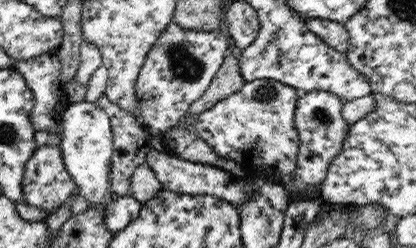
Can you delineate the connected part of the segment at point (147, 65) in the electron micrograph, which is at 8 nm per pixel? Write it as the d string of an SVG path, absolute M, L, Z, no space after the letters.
M174 21L168 24L145 57L144 65L136 78L138 111L144 117L144 123L152 136L160 136L170 131L174 125L181 125L192 103L208 89L228 55L230 44L223 29L200 32L183 29Z

